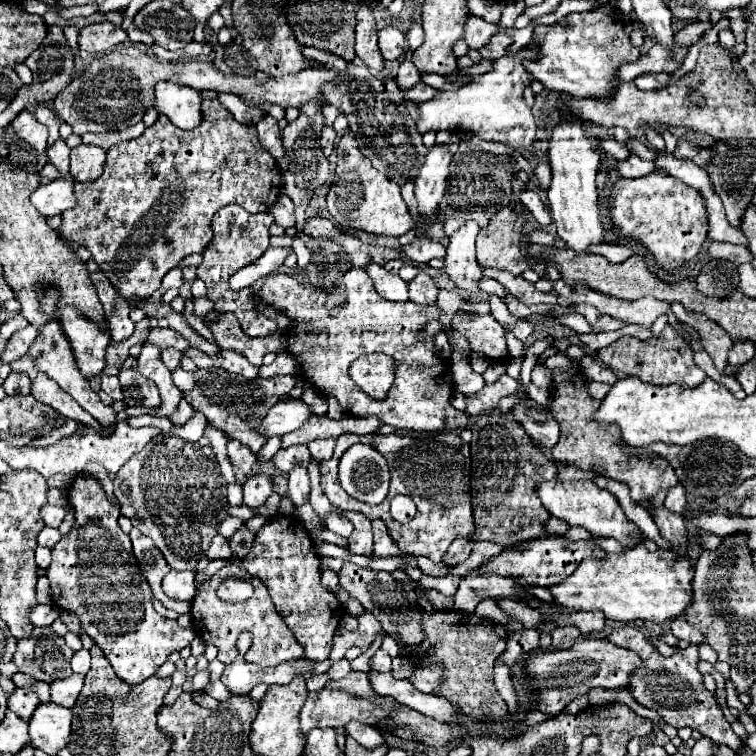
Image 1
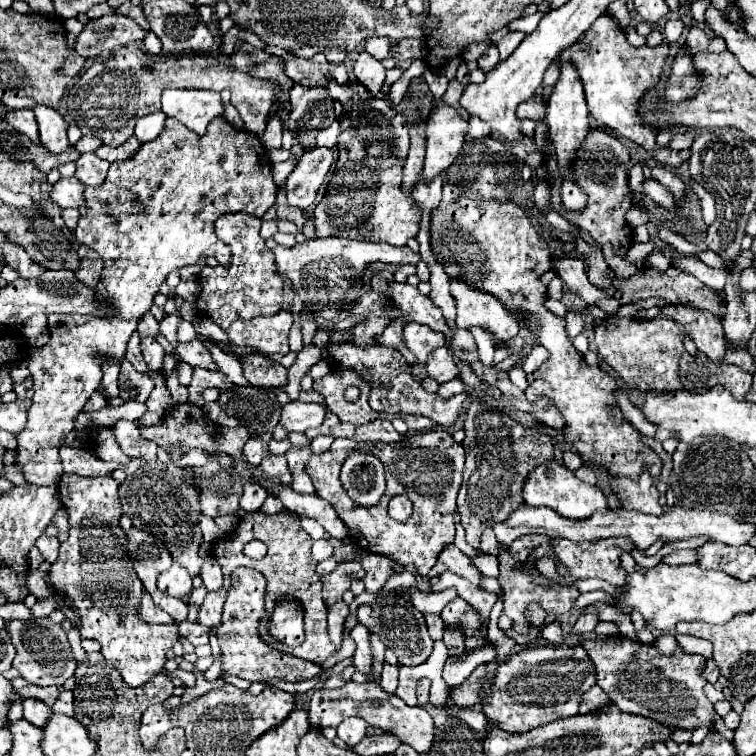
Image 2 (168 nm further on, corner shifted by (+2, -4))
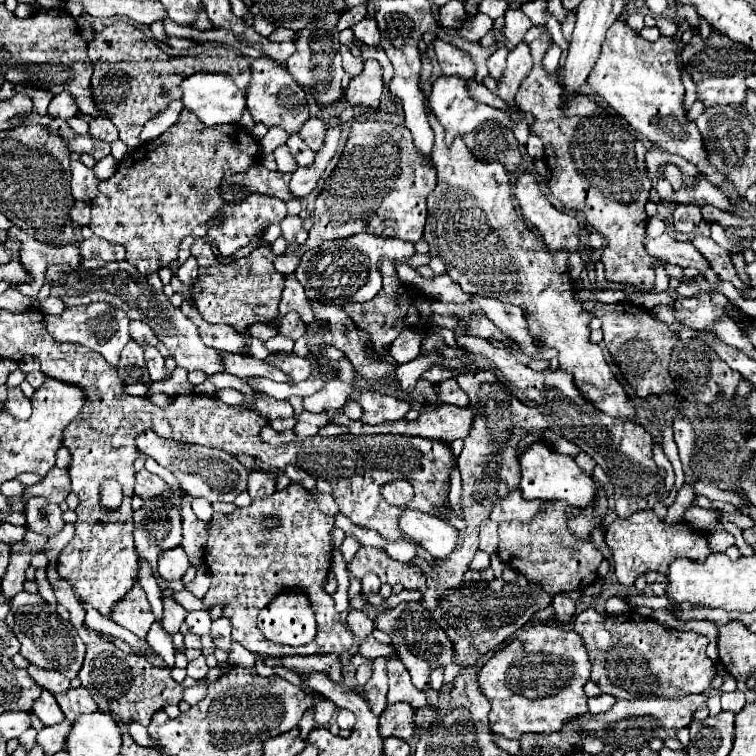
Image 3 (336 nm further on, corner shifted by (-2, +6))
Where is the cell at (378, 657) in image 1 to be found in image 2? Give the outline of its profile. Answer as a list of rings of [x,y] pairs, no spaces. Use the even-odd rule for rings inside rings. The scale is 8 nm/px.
[[[383,666],[383,676],[381,676],[381,688],[387,694],[395,694],[397,690],[397,678],[399,678],[399,668],[397,666]]]

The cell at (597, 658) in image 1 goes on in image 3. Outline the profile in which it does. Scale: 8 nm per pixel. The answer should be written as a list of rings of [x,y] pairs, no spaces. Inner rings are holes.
[[[535,624],[517,634],[503,650],[495,652],[479,670],[479,688],[491,702],[491,730],[517,740],[523,732],[551,734],[573,716],[587,712],[583,692],[591,674],[591,662],[581,636],[575,630]]]

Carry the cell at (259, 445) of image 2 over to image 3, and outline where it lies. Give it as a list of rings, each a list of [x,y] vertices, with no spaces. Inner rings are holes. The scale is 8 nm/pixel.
[[[265,424],[265,428],[261,428],[261,440],[265,440],[267,444],[271,444],[273,448],[279,448],[281,444],[289,444],[295,440],[293,432],[275,432],[269,424]]]

